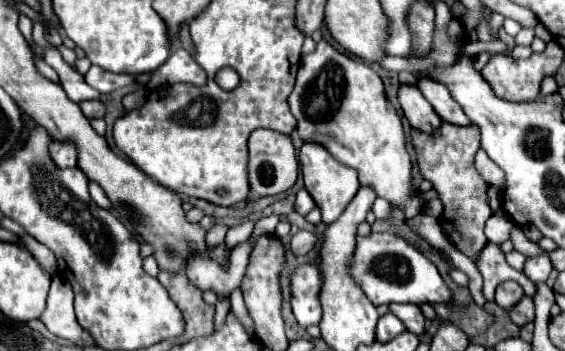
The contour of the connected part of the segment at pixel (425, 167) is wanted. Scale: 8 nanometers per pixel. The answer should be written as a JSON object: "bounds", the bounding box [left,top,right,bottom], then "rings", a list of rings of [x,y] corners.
{"bounds":[411,123,493,261],"rings":[[[443,123],[437,135],[427,135],[421,131],[411,131],[411,143],[417,153],[419,171],[421,175],[433,183],[433,187],[439,193],[439,199],[445,205],[441,229],[443,235],[467,257],[473,261],[477,259],[479,251],[485,247],[487,237],[483,233],[485,221],[493,215],[493,209],[489,205],[487,195],[487,181],[475,171],[473,157],[479,149],[479,129],[473,127],[451,127],[449,123]]]}

